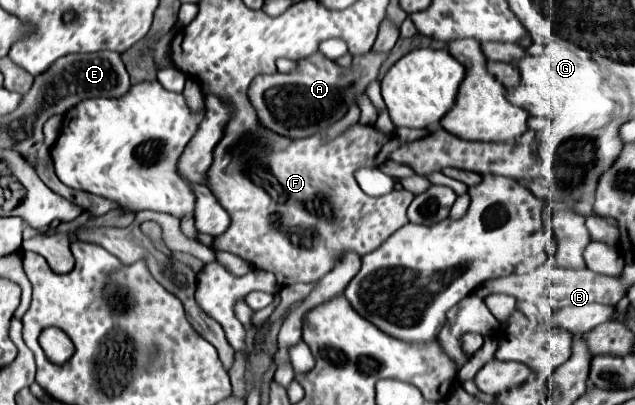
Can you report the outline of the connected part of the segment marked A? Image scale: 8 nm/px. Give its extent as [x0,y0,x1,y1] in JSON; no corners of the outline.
[248,52,384,138]

